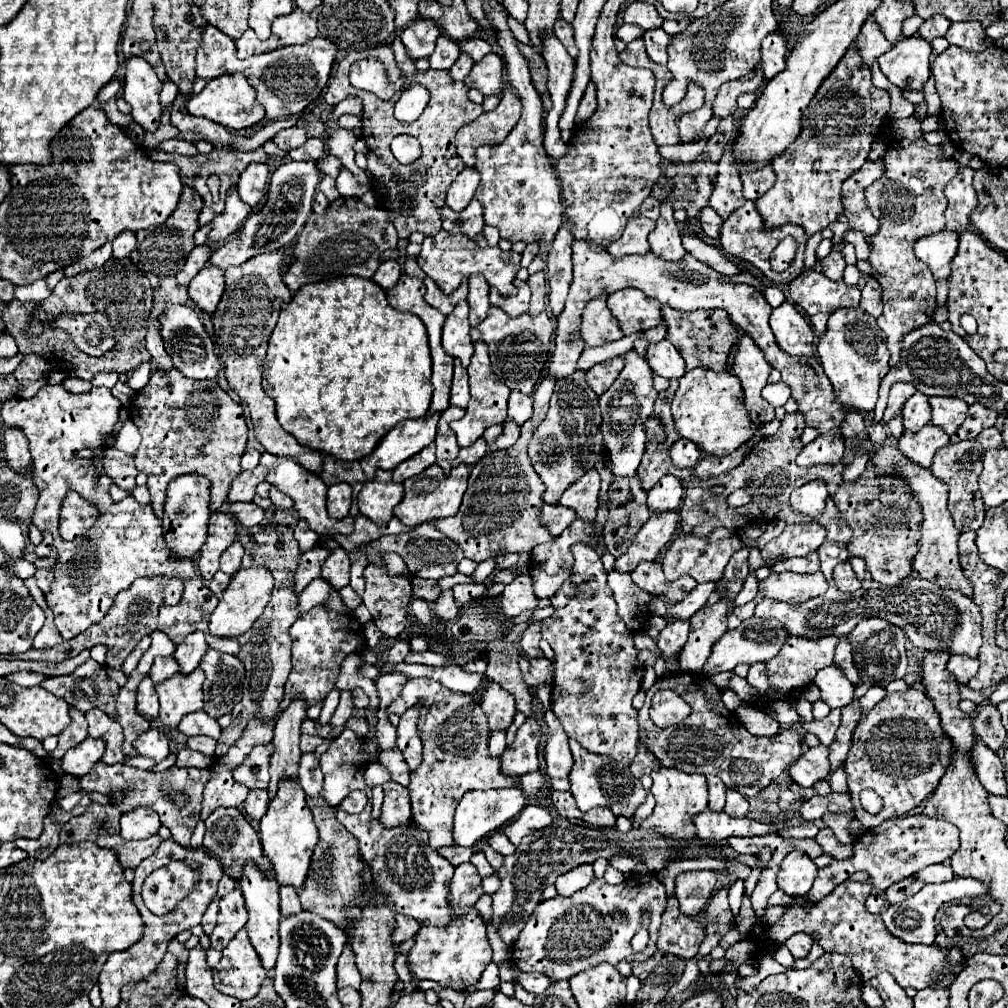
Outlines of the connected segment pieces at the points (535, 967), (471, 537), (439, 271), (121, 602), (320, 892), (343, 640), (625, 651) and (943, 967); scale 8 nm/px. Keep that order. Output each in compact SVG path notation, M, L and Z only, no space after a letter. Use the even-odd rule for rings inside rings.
M633 875L625 879L621 885L609 885L605 879L591 881L573 897L561 897L541 901L529 921L525 923L519 939L513 945L511 959L519 971L525 973L543 973L551 977L551 981L569 979L579 971L587 971L599 963L617 965L619 961L647 961L655 951L655 941L661 925L661 915L665 911L667 895L661 881L655 875ZM619 907L627 915L627 923L617 923L611 917L611 911ZM649 909L651 925L649 925L649 943L645 953L635 953L631 949L633 935L641 929L641 915Z
M545 379L533 393L535 411L531 419L521 425L521 437L517 439L517 443L505 451L487 451L487 457L473 465L469 475L469 487L463 495L459 513L455 517L433 521L435 527L439 527L441 533L461 545L465 557L473 559L475 563L507 553L529 553L539 543L555 541L555 537L551 537L549 531L539 523L539 509L543 505L541 495L545 491L545 485L541 483L539 475L531 465L531 459L527 457L527 443L531 441L537 425L547 415L553 385L553 379Z
M443 229L437 235L425 237L423 249L417 257L419 267L427 273L427 277L431 277L441 287L443 293L451 293L461 283L463 277L469 277L473 273L481 273L491 287L497 287L499 293L515 295L517 289L513 285L513 279L519 271L519 261L521 261L519 253L513 253L513 251L505 253L497 245L495 247L487 245L483 233L479 233L475 239L469 239L467 235L461 235L461 233L453 235Z
M143 577L143 579L135 579L133 585L127 591L121 591L115 597L115 601L113 601L111 609L107 611L107 617L103 617L103 621L91 625L87 631L83 631L77 637L73 637L69 641L63 641L63 643L59 643L51 649L29 649L25 655L21 655L21 659L59 663L59 661L65 661L69 657L75 657L83 649L91 649L95 645L105 645L107 647L105 667L121 669L125 657L133 651L137 641L155 631L159 607L177 605L181 595L183 595L183 581L179 581L179 577Z
M305 797L307 807L313 813L313 821L319 829L319 843L313 853L311 871L305 881L305 889L299 895L301 905L305 911L313 911L329 921L333 921L339 927L347 927L347 917L359 917L359 905L353 903L353 899L363 889L361 869L363 861L359 855L359 845L355 837L337 821L335 809L323 801L323 797Z
M317 605L303 617L299 617L291 627L291 639L293 669L285 685L285 697L279 705L279 713L287 709L287 701L291 701L291 697L303 697L307 701L307 707L323 703L329 691L335 687L343 659L349 653L357 653L365 645L363 625L357 621L357 617L353 617L353 613L329 611L325 609L325 605Z
M583 543L573 545L571 551L575 557L571 583L581 587L593 581L593 593L575 593L565 607L555 609L555 613L543 621L541 635L555 651L551 711L561 721L567 737L575 739L581 747L629 765L639 743L637 711L631 699L641 689L645 665L637 657L633 633L617 615L601 557Z
M855 881L841 883L829 897L825 897L813 907L801 907L799 903L789 903L787 911L779 921L775 921L771 927L763 925L761 933L755 935L755 941L759 941L755 959L761 959L765 953L773 955L795 933L809 933L817 937L819 945L825 951L847 955L853 961L857 973L863 977L863 981L877 977L881 971L887 971L901 987L913 987L919 991L933 985L941 975L953 975L953 977L959 975L963 961L951 965L947 961L949 949L943 949L939 945L909 945L893 937L883 925L881 915L871 915L865 909L865 901L871 895L873 887L871 885L855 887L851 883Z

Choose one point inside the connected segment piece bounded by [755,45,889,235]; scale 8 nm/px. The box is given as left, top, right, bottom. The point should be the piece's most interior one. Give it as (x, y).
(839, 126)

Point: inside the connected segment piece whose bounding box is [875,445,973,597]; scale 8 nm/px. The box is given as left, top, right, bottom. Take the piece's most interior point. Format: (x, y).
(937, 561)

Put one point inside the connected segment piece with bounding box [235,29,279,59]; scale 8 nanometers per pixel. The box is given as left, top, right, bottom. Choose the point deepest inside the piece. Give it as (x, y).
(248, 45)

